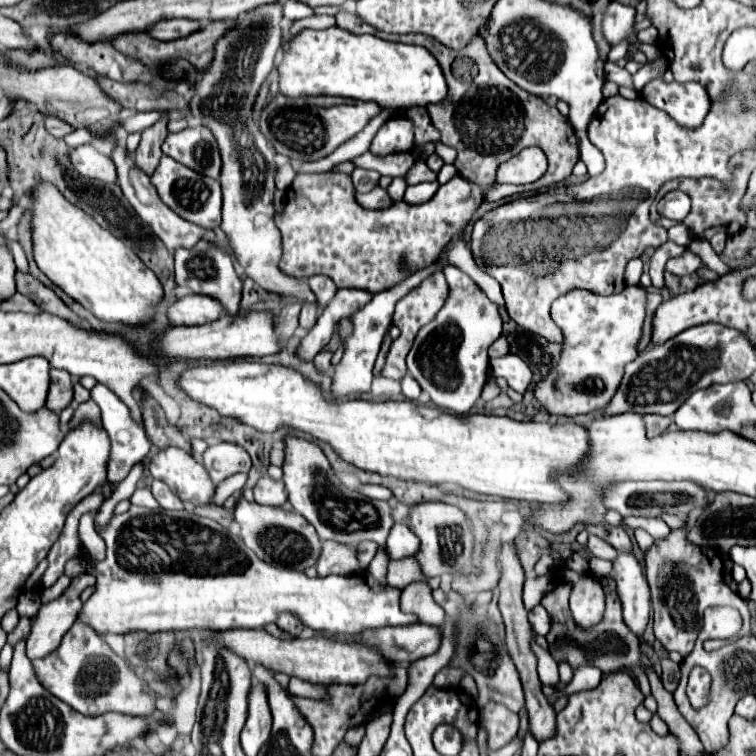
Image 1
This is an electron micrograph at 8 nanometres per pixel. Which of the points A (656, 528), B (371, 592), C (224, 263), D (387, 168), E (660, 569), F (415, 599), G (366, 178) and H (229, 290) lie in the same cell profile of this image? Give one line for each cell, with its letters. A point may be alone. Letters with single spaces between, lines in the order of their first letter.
A
B
C H
D
E
F
G

